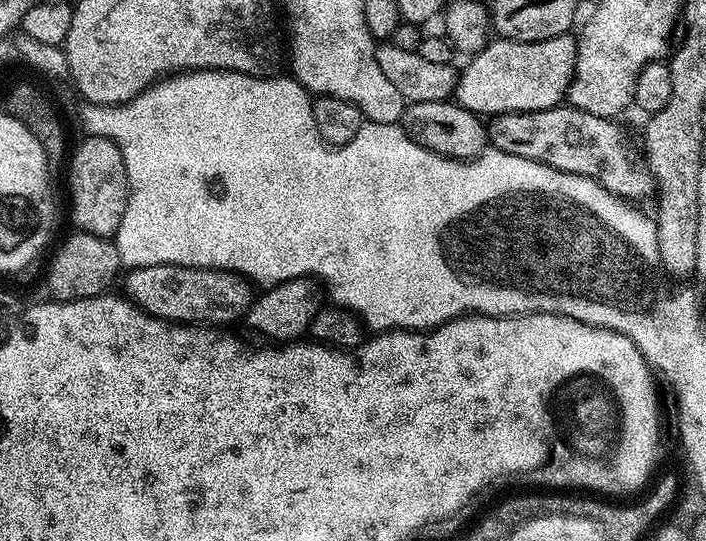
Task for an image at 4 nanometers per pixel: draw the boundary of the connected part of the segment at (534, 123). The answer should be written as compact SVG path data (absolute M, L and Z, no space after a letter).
M559 104L546 110L533 112L502 112L493 115L487 121L488 144L493 148L502 150L506 154L518 154L518 158L530 158L542 162L551 168L562 170L566 173L578 173L579 176L588 176L597 179L604 188L610 190L620 199L630 202L639 201L647 191L652 188L651 177L645 172L638 172L631 160L619 128L609 117L602 117L578 110L569 104Z

